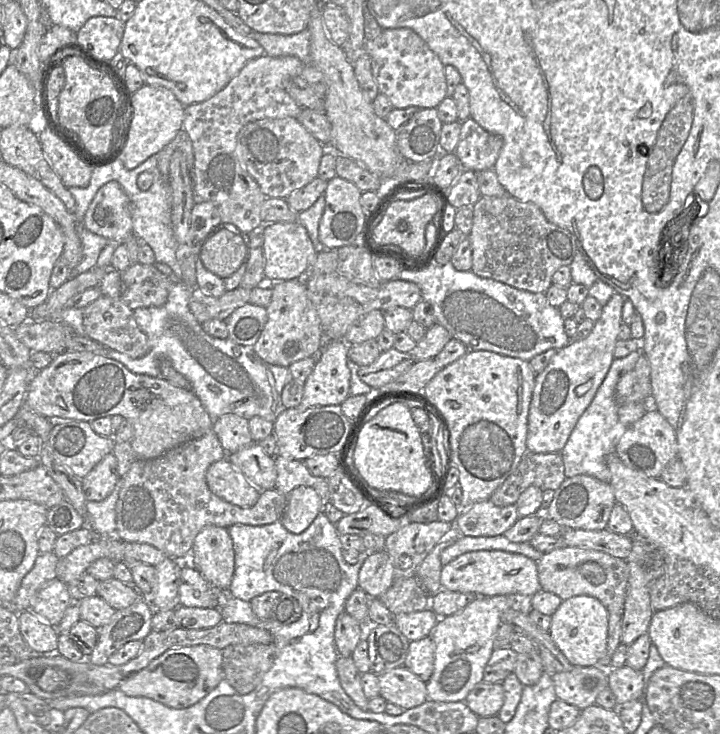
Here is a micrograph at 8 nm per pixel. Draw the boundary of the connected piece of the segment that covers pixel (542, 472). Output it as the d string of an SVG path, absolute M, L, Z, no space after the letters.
M526 452L516 470L492 493L489 499L499 507L512 505L529 486L537 486L542 491L547 489L556 491L565 478L564 463L560 453Z

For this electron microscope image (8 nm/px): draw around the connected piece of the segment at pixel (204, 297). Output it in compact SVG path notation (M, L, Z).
M195 286L191 292L189 309L200 324L211 319L225 320L235 309L249 303L251 290L239 286L220 297L214 297Z

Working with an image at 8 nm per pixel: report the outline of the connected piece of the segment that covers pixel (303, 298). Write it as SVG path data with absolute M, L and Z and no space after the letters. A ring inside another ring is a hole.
M303 279L269 284L272 285L272 297L266 307L267 321L253 349L265 362L288 368L294 362L313 356L323 346L325 339L320 319L307 295Z

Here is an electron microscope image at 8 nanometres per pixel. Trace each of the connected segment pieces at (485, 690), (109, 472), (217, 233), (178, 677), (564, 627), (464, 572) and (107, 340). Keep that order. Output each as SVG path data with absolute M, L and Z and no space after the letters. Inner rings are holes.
M482 681L468 693L464 702L478 717L496 716L504 703L503 685Z
M113 452L107 454L81 480L88 501L102 501L107 498L120 480L118 462Z
M221 225L201 244L199 259L204 267L222 279L235 273L248 258L247 236Z
M209 645L172 648L123 680L117 689L130 697L146 697L168 707L188 708L210 693L223 677L221 650Z
M588 595L571 597L561 602L551 618L551 638L574 667L597 666L606 659L609 612L598 599Z
M502 550L471 551L458 556L442 567L440 582L442 589L474 593L478 597L511 595L531 598L541 589L537 562L524 555Z
M101 295L82 310L86 336L102 347L126 354L131 358L141 358L148 352L149 342L146 334L137 325L133 310L120 298Z

